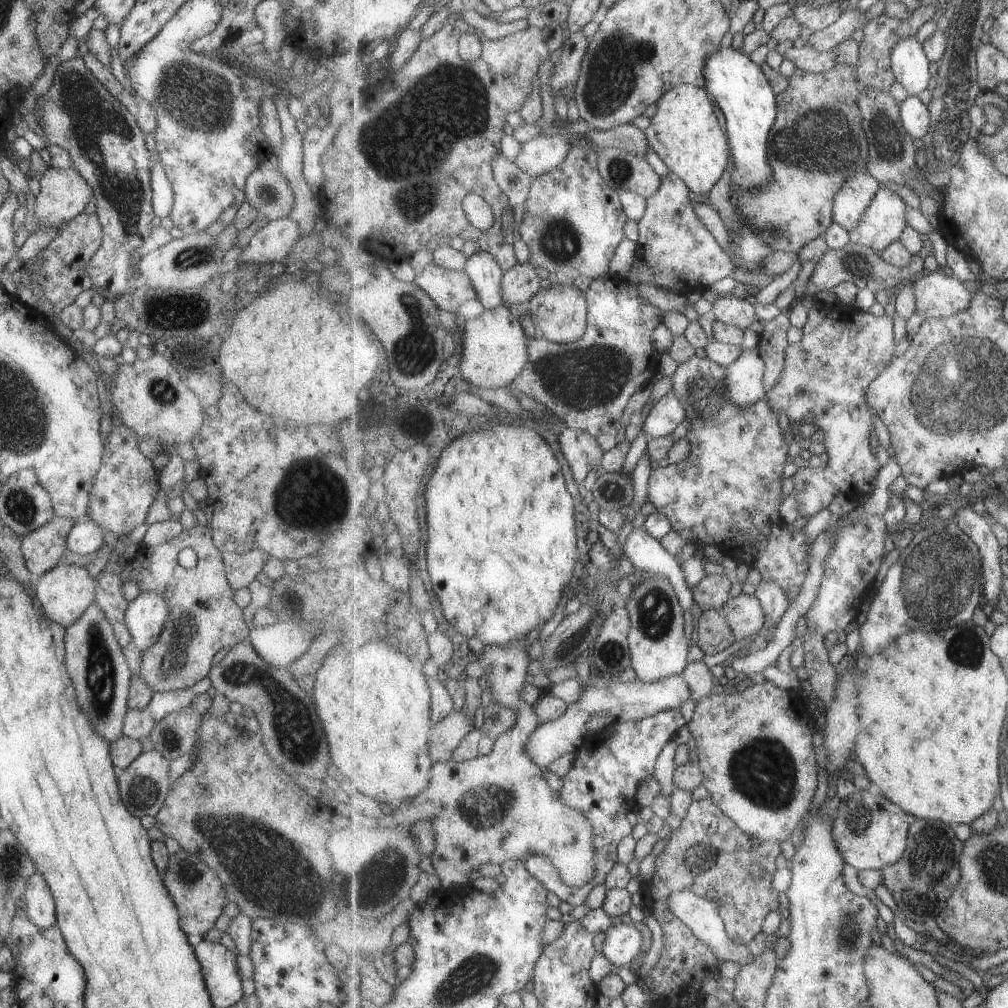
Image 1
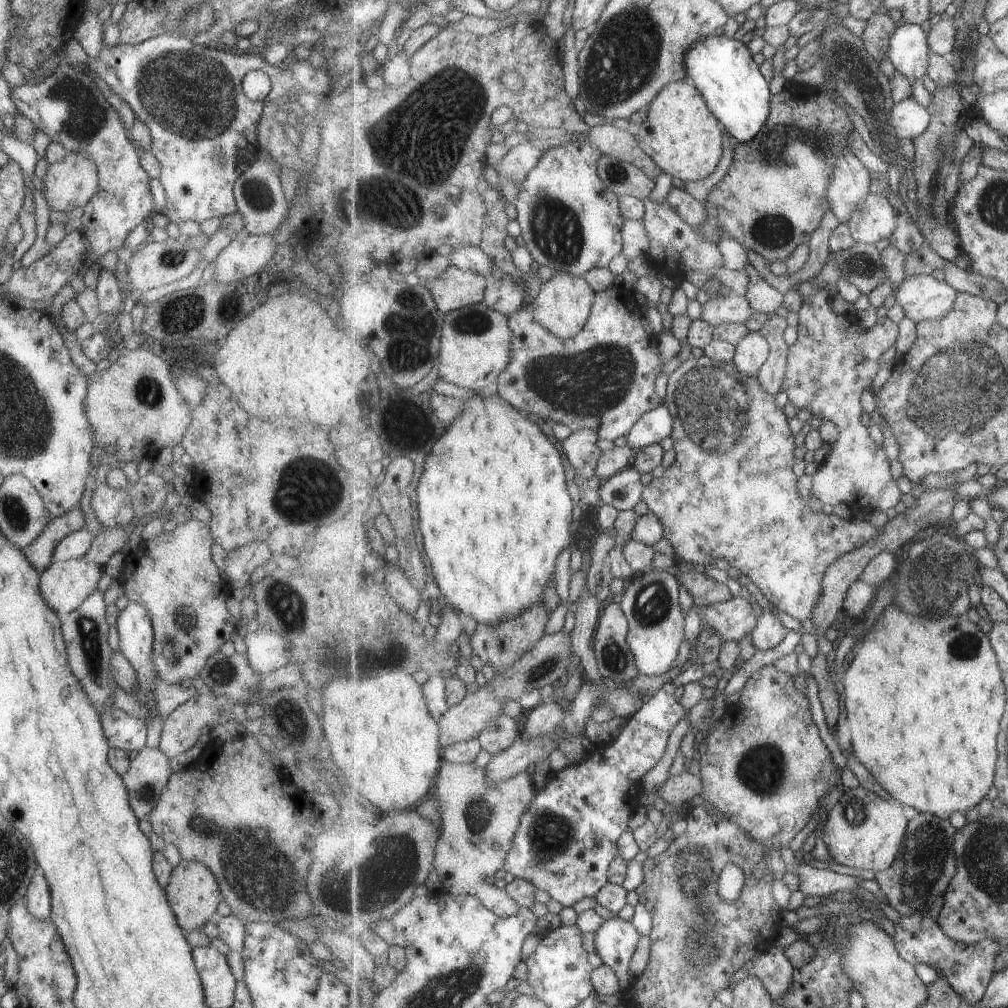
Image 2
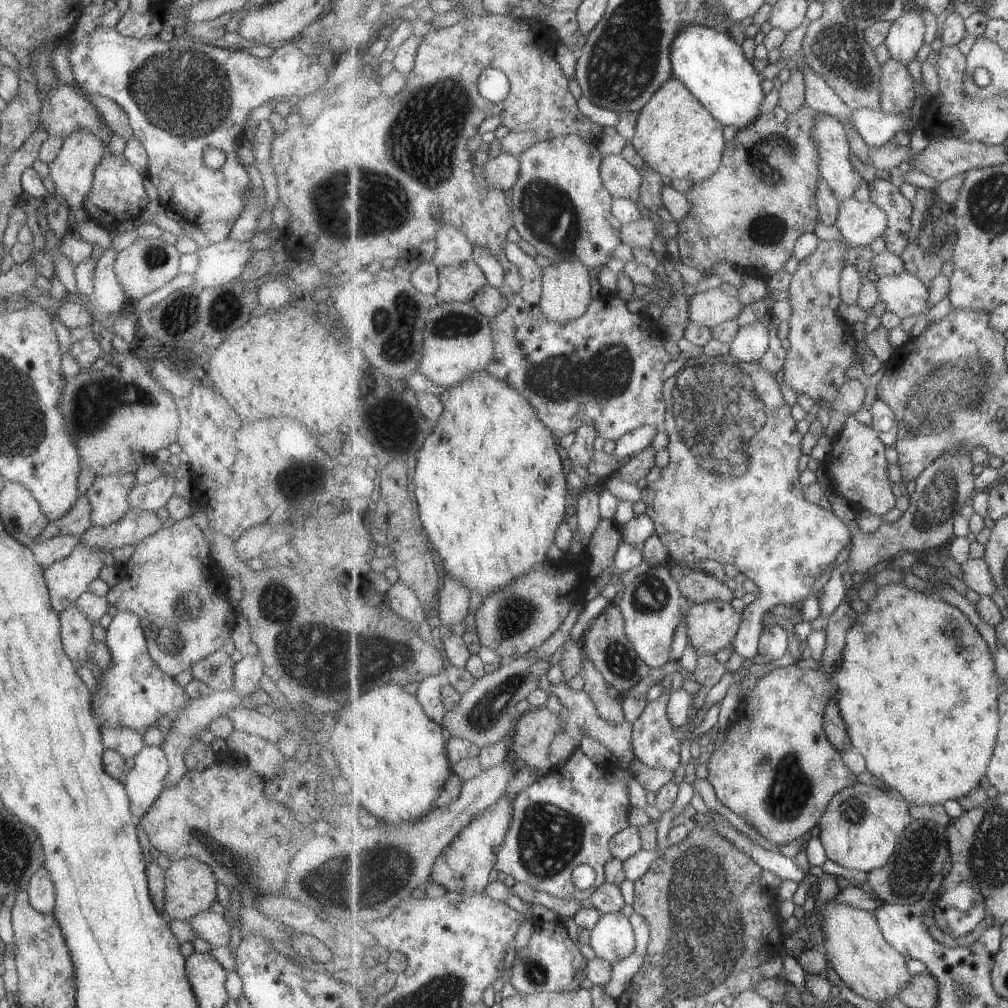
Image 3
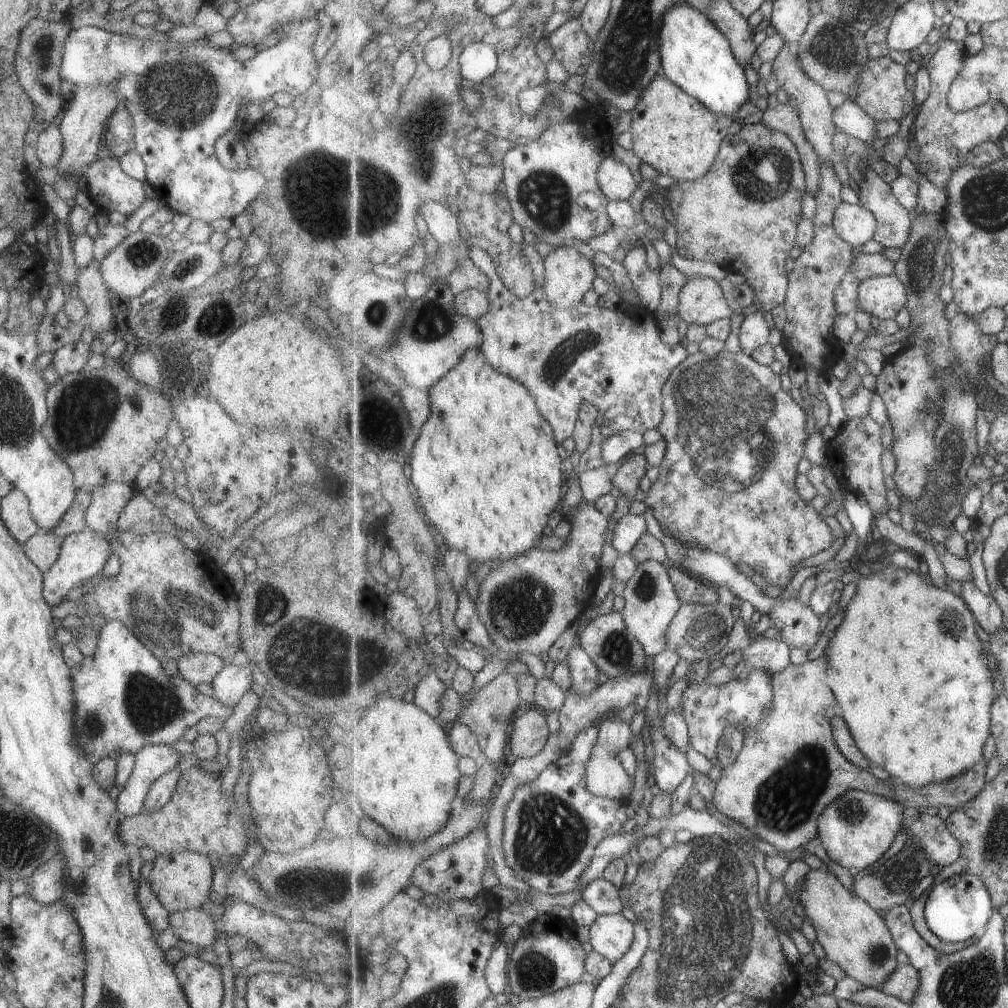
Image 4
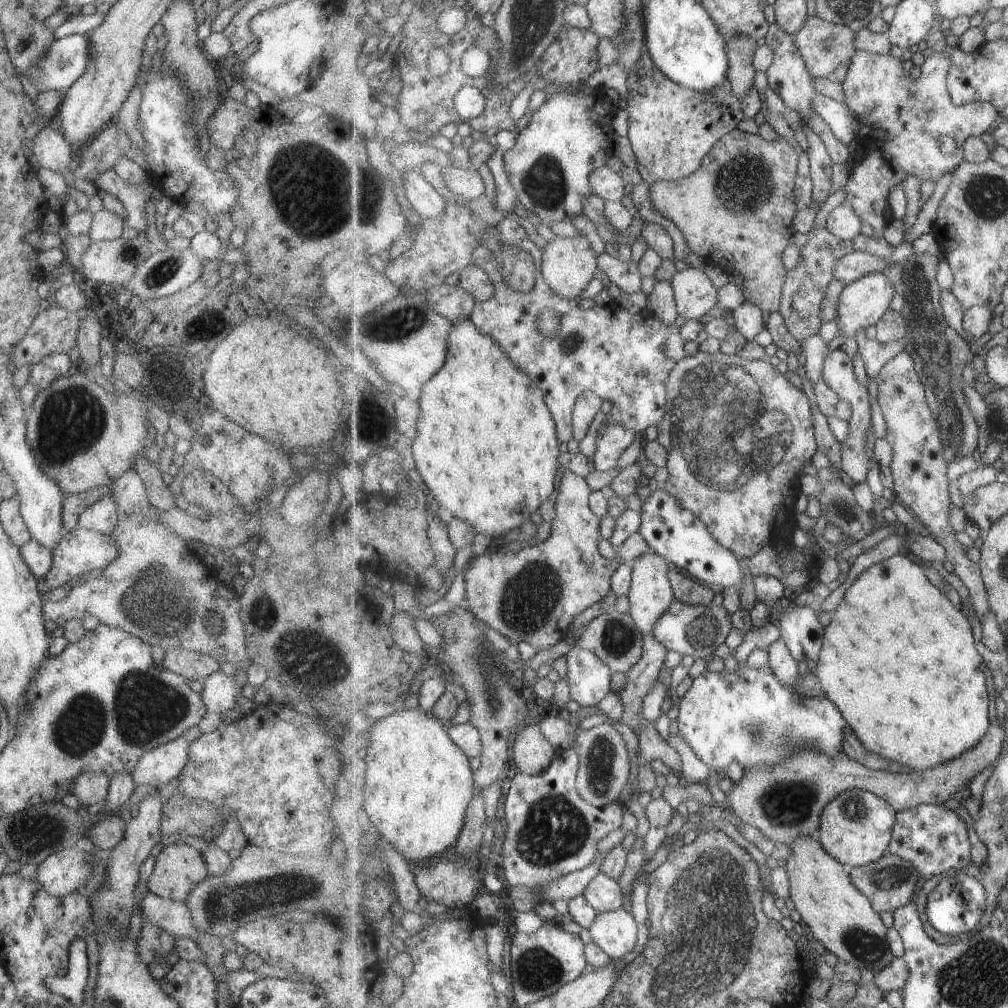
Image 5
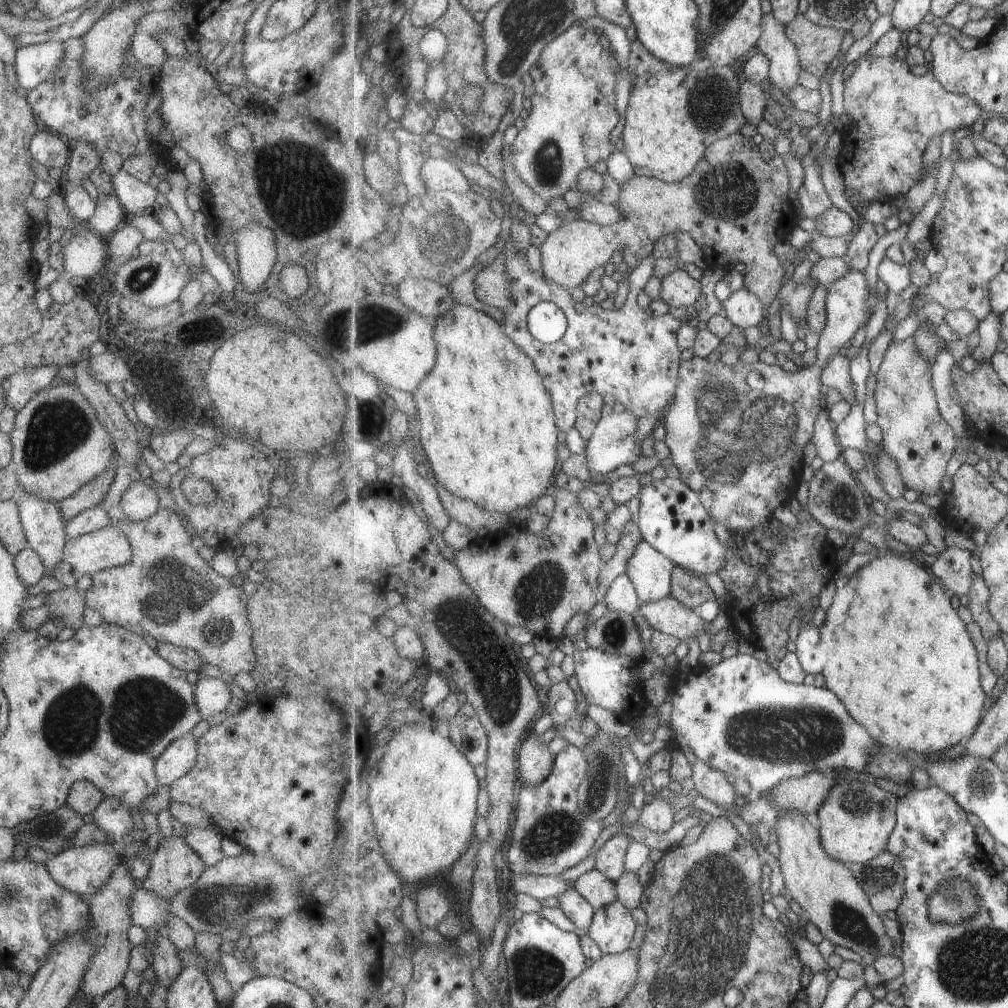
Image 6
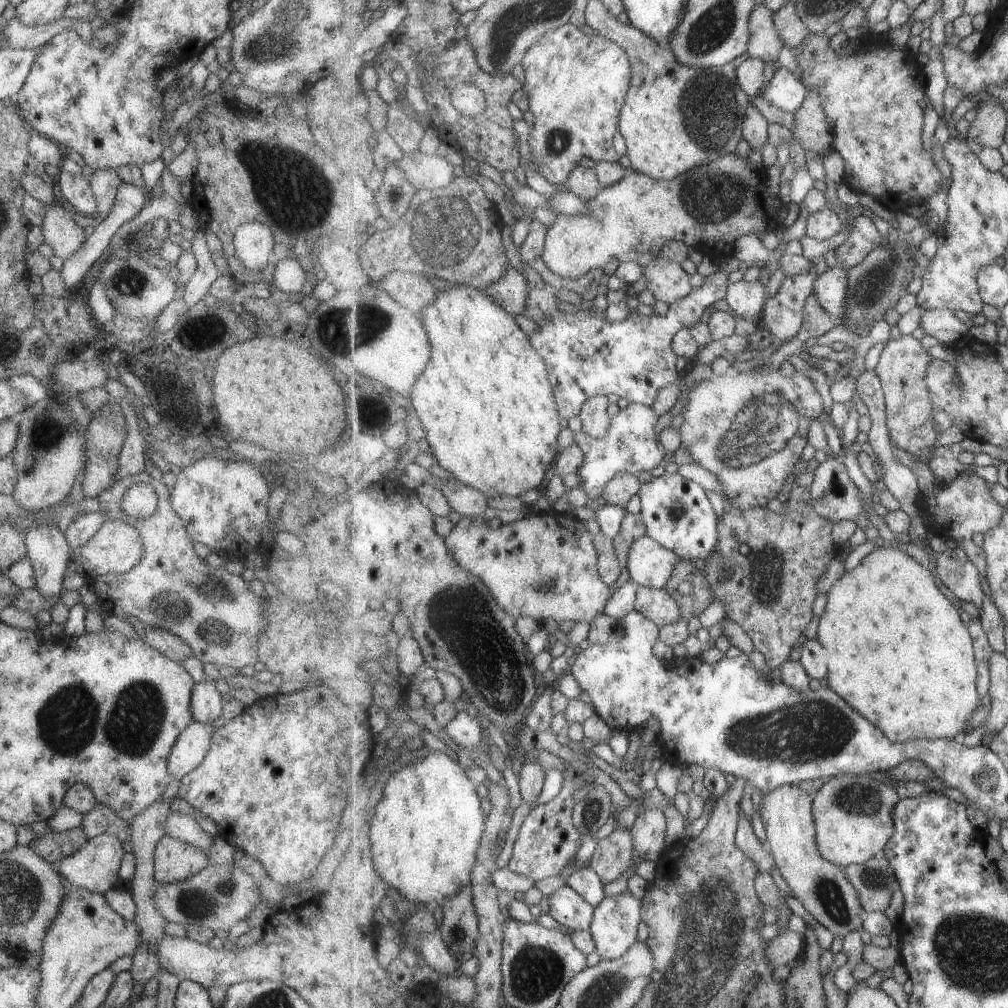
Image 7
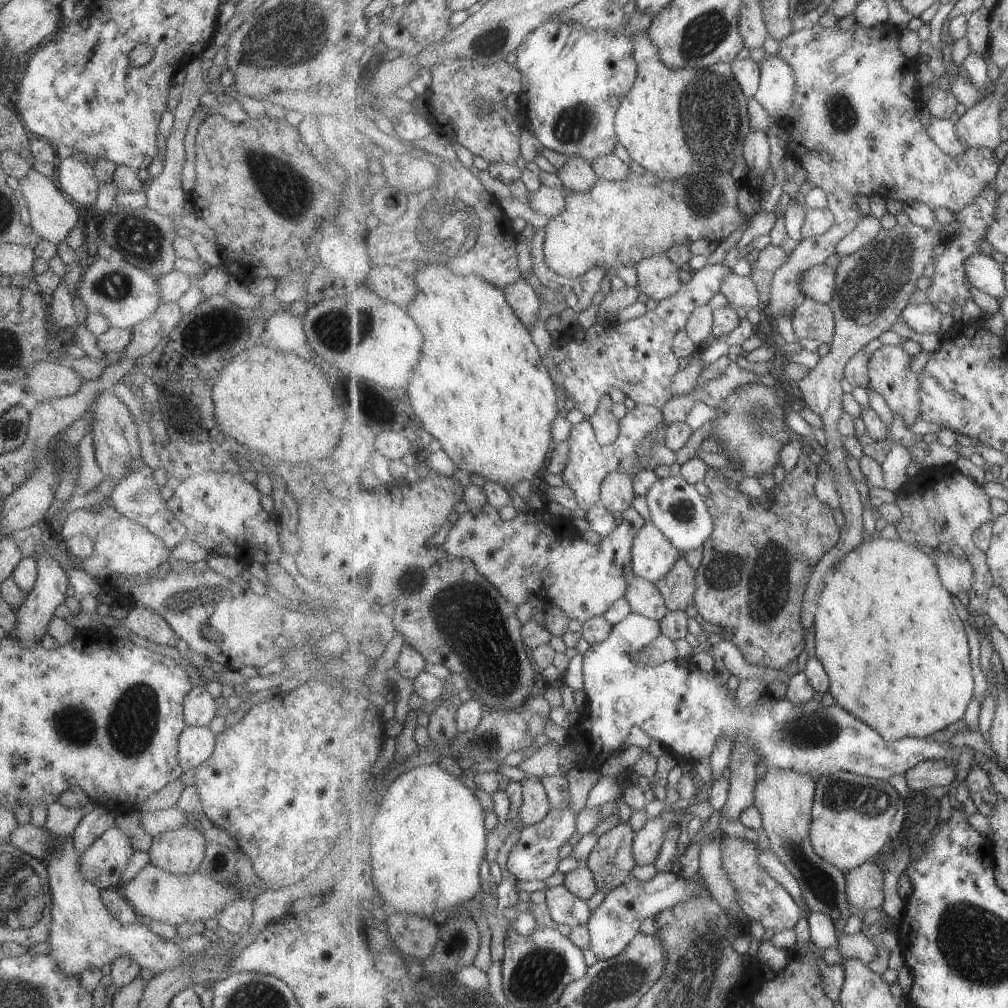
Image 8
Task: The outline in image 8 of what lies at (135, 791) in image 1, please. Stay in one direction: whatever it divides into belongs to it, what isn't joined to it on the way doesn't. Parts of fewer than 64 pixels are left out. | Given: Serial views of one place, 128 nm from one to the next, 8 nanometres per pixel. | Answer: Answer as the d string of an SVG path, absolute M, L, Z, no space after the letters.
M186 726L177 744L177 762L186 771L209 758L214 749L214 736L207 727Z

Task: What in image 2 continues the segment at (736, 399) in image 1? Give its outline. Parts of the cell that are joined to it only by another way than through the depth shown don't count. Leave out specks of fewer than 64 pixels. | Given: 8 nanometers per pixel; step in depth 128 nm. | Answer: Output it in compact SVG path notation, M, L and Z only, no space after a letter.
M757 332L750 334L736 346L734 366L741 374L749 377L757 377L761 368L770 356L770 345L767 340Z

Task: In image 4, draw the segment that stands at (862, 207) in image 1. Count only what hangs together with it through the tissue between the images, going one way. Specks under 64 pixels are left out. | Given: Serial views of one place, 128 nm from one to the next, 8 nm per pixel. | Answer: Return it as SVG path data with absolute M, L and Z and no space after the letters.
M789 42L783 46L779 56L772 63L772 73L777 74L779 88L785 90L787 95L791 97L794 105L797 106L797 110L799 110L799 116L801 116L801 122L809 142L813 143L815 150L821 156L821 160L823 160L823 164L831 164L833 166L835 164L832 160L833 156L835 156L835 142L833 142L833 138L835 138L839 128L835 126L835 120L833 120L836 109L835 105L829 101L827 90L813 80L806 70L802 68L799 55L793 54L791 43Z

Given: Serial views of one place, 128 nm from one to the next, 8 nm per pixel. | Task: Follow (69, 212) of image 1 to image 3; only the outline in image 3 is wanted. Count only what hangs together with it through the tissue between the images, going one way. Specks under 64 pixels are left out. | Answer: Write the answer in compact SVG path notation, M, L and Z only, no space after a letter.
M87 128L85 130L73 130L69 136L62 139L57 156L53 162L48 164L47 179L52 181L54 185L53 193L62 198L70 210L82 206L83 201L87 198L93 180L93 172L105 151L103 142L97 136L93 136Z

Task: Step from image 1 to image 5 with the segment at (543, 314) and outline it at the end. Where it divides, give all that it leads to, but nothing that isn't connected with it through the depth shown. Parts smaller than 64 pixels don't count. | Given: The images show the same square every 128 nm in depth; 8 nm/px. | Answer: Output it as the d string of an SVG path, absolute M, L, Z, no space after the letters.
M547 236L543 242L543 274L545 280L552 287L552 291L559 298L567 298L573 300L577 298L587 284L591 282L591 278L596 277L598 272L598 254L591 249L590 241L586 236L555 237Z

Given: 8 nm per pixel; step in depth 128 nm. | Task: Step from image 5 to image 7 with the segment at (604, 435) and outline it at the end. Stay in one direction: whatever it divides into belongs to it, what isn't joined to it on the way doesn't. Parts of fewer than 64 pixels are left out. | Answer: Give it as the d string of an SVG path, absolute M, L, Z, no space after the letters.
M631 403L626 409L620 410L617 416L613 416L606 437L591 437L584 430L574 434L577 445L582 448L586 457L584 466L577 472L582 480L579 487L584 489L592 500L603 497L606 486L618 473L638 474L640 471L651 471L657 465L664 465L663 456L665 456L666 451L662 448L659 437L657 443L657 436L655 436L655 424L657 424L659 417L660 414L655 413L652 406Z

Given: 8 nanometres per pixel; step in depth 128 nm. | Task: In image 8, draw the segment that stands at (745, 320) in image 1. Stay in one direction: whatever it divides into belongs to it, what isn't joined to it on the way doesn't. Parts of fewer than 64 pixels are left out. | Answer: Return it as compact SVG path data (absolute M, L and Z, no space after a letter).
M666 254L646 258L639 262L636 269L639 291L658 302L677 294L683 284L680 268Z

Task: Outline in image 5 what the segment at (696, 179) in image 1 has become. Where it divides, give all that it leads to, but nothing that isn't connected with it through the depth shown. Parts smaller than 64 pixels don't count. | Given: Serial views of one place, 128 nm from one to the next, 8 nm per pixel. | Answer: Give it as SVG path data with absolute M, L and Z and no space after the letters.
M645 48L635 72L629 72L628 138L637 169L651 186L657 181L674 181L697 172L711 149L743 120L743 102L726 85L715 92L697 92L675 82L654 64Z

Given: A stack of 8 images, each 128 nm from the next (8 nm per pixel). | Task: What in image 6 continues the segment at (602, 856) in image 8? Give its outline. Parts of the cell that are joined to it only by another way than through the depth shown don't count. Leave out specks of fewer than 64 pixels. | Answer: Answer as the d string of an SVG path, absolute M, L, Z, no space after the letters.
M624 832L615 834L597 853L595 869L612 881L620 881L626 872L626 855L633 839Z

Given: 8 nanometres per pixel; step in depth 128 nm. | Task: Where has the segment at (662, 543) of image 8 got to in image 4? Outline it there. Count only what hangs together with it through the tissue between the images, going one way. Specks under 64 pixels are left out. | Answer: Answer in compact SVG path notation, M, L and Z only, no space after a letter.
M655 560L640 563L623 591L625 606L622 613L627 628L640 640L648 656L657 656L667 650L667 630L683 604L673 586L668 565Z

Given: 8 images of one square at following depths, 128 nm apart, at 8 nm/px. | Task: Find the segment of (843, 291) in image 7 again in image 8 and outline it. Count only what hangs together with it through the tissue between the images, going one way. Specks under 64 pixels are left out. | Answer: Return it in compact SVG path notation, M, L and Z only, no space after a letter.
M825 264L815 266L803 274L802 292L805 297L811 297L821 303L829 303L837 290L836 268Z

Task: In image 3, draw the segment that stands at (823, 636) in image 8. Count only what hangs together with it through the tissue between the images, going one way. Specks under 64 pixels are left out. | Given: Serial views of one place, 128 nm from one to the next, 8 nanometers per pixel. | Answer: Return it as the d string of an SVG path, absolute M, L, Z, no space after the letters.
M891 582L878 588L877 594L871 600L867 600L869 606L863 614L858 614L857 622L853 622L853 628L847 632L846 650L843 652L843 659L834 672L834 679L837 688L837 697L841 712L843 713L848 734L852 746L864 757L867 770L873 776L878 777L883 784L890 787L893 793L903 794L913 806L922 804L945 804L947 800L955 800L967 796L973 792L981 780L987 776L989 762L995 754L997 736L999 736L1001 713L999 710L1000 691L1003 682L1000 679L996 667L996 658L985 642L985 638L979 634L973 622L967 618L959 608L945 602L942 598L926 591L918 591L907 588L902 583Z

